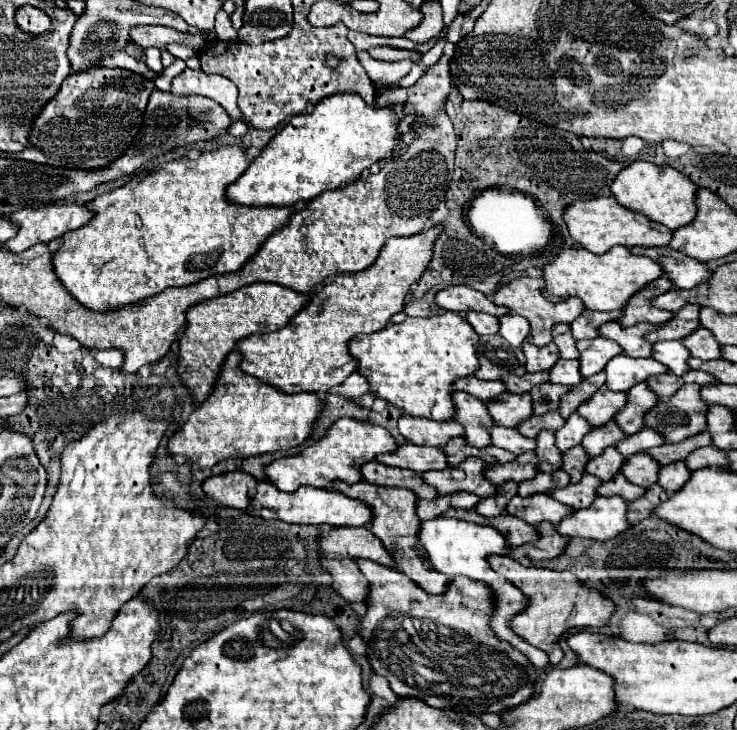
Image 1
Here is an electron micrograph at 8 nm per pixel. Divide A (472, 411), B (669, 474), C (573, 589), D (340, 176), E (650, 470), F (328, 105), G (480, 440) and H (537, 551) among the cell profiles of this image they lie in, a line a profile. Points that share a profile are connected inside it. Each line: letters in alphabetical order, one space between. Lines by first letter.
A G
B
C
D F
E
H

